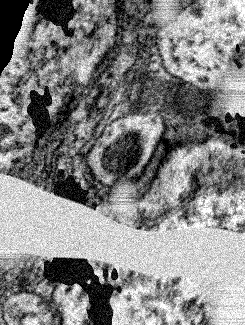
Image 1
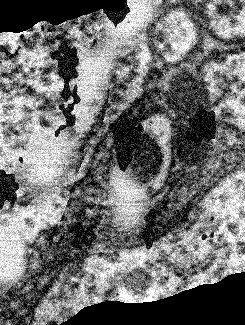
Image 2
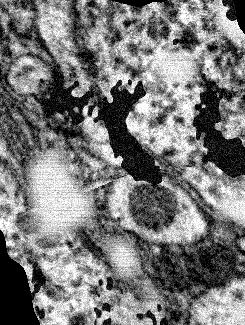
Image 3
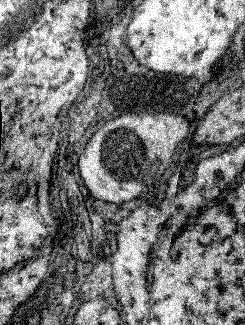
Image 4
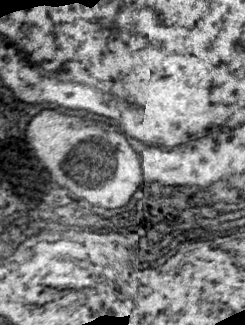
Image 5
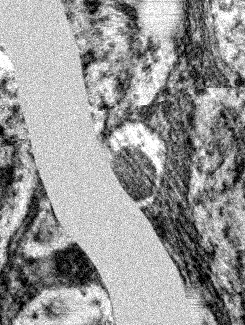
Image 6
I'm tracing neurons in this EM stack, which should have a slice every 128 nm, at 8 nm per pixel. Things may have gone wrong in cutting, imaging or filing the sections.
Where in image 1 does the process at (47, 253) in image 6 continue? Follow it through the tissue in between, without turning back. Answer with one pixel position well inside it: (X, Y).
(124, 147)

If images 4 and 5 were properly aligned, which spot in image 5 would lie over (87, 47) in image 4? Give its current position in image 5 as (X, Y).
(10, 255)

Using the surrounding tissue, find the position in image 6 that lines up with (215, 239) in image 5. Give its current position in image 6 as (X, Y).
(211, 36)

